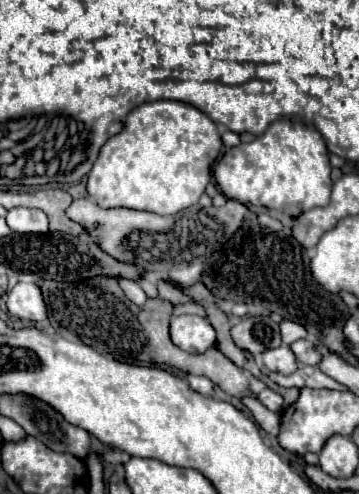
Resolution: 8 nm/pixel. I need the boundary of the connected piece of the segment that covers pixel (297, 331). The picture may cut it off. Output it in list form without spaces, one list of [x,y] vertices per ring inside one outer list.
[[[290,320],[280,322],[280,334],[282,334],[282,344],[286,344],[286,346],[290,346],[292,342],[296,342],[300,338],[308,338],[306,328],[302,328],[302,324],[294,324]]]

